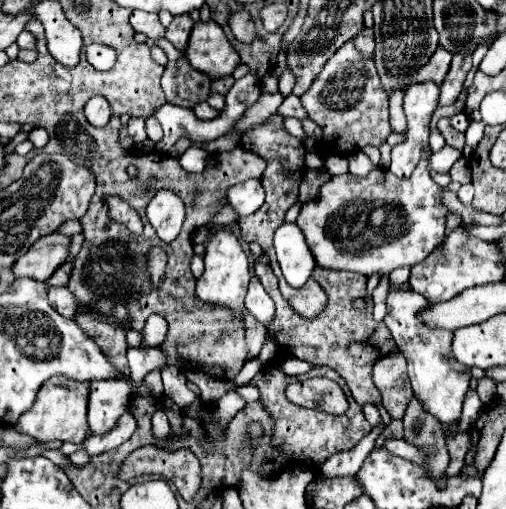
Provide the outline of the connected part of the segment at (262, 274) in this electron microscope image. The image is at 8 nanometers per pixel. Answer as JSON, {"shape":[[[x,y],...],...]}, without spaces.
{"shape":[[[262,253],[256,261],[256,275],[264,289],[270,293],[270,297],[276,303],[276,317],[272,325],[268,325],[270,337],[288,353],[294,355],[302,361],[308,361],[312,365],[326,365],[334,369],[340,377],[346,379],[346,385],[350,387],[354,399],[362,403],[380,403],[380,393],[376,391],[370,371],[376,359],[384,357],[394,349],[392,335],[384,323],[376,323],[372,319],[372,305],[366,307],[364,313],[354,311],[352,301],[358,297],[366,297],[366,275],[360,273],[350,273],[350,271],[332,271],[332,269],[320,269],[318,267],[318,277],[316,281],[322,285],[322,289],[328,295],[326,307],[316,315],[316,317],[302,317],[292,309],[292,305],[282,297],[278,289],[278,281],[272,273],[268,257]]]}

